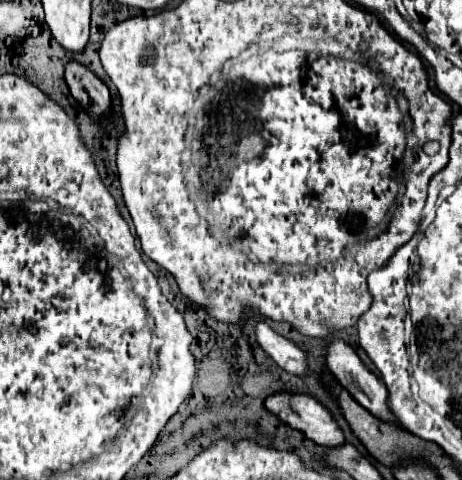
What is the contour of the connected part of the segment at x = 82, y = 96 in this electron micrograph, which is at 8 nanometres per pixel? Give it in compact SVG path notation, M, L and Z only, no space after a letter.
M66 63L66 83L72 97L94 117L106 115L110 111L110 93L108 87L82 63Z

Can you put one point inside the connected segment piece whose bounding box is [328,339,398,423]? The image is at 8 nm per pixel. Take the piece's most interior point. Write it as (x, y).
(365, 387)

